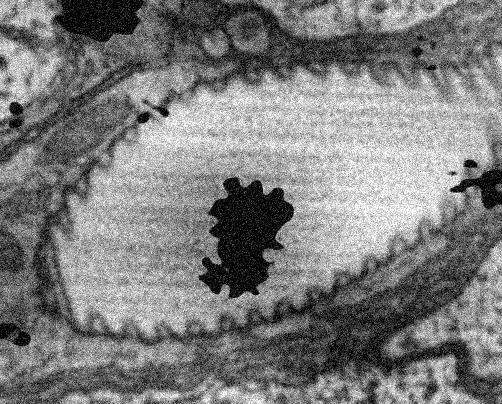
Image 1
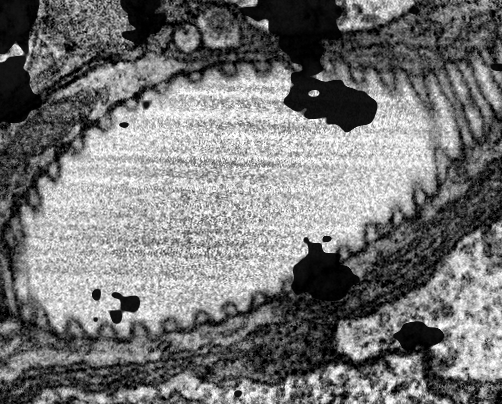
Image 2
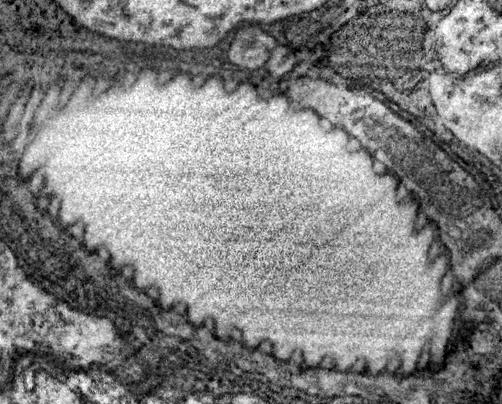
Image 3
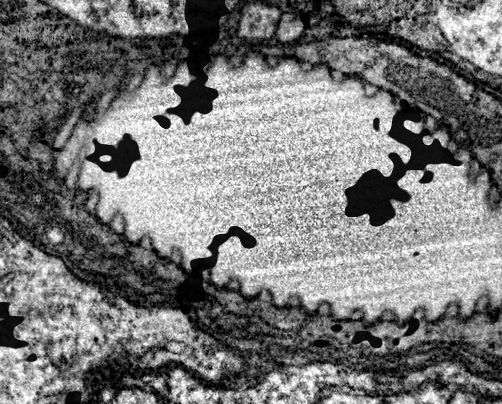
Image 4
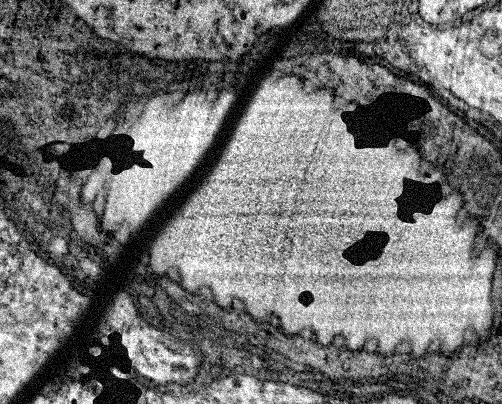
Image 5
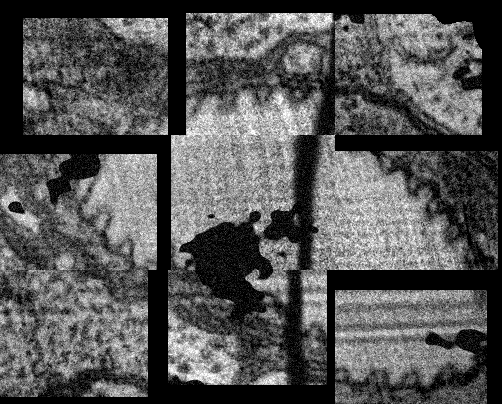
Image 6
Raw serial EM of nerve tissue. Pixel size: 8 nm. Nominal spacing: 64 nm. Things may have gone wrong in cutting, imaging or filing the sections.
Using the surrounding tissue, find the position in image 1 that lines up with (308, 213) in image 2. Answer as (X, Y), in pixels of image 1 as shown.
(337, 219)

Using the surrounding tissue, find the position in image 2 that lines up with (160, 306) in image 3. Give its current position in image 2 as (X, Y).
(283, 295)

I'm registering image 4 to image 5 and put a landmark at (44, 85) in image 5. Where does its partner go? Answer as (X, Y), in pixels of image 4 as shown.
(35, 81)

